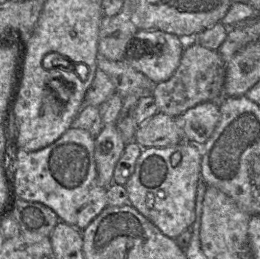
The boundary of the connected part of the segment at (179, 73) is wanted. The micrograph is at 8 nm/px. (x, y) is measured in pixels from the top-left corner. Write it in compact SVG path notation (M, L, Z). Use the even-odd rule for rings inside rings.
M187 41L180 64L174 74L152 88L152 95L158 112L176 117L188 109L207 101L219 101L224 96L226 63L215 50L206 49L192 41Z

